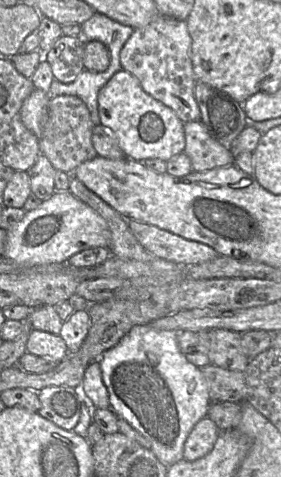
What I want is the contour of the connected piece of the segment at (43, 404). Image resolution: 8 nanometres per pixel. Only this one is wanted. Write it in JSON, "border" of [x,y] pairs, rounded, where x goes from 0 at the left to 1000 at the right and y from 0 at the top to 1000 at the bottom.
{"border":[[[178,809],[135,822],[135,868],[228,901],[260,901],[288,868],[288,834],[274,813]]]}

